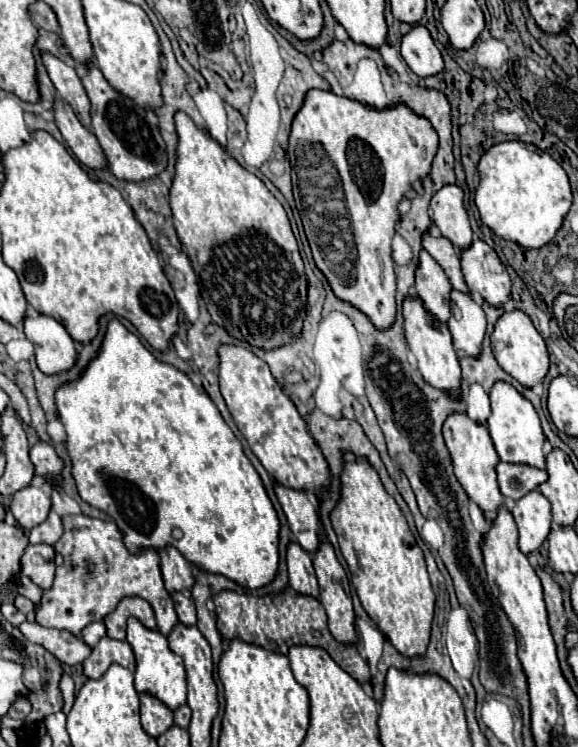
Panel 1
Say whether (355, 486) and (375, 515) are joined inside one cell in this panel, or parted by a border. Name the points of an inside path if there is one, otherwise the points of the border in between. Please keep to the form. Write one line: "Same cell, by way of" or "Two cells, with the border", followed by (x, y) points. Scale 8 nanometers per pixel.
Same cell, by way of (361, 503)

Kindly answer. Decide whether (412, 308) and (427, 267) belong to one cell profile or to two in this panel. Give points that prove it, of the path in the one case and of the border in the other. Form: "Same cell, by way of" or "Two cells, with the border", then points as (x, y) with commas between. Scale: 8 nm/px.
Two cells, with the border (414, 294), (421, 299), (421, 303), (423, 303), (423, 307), (429, 315), (438, 319), (441, 323), (447, 324)

